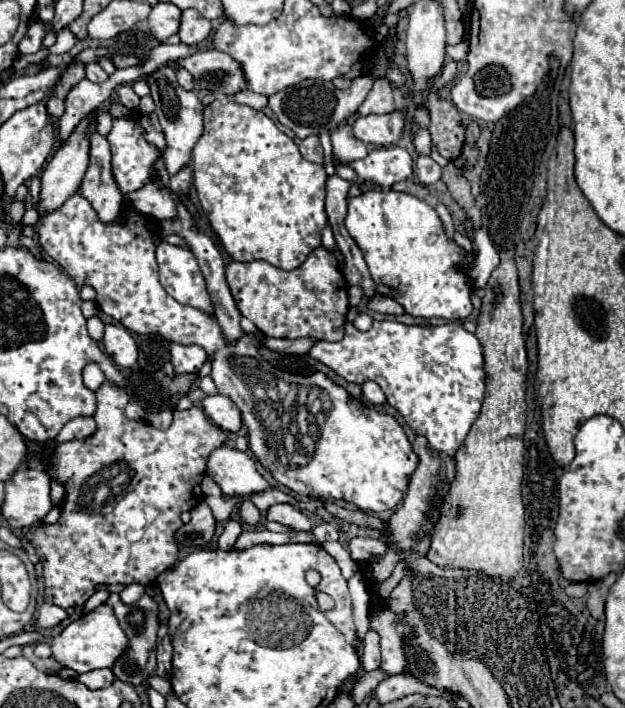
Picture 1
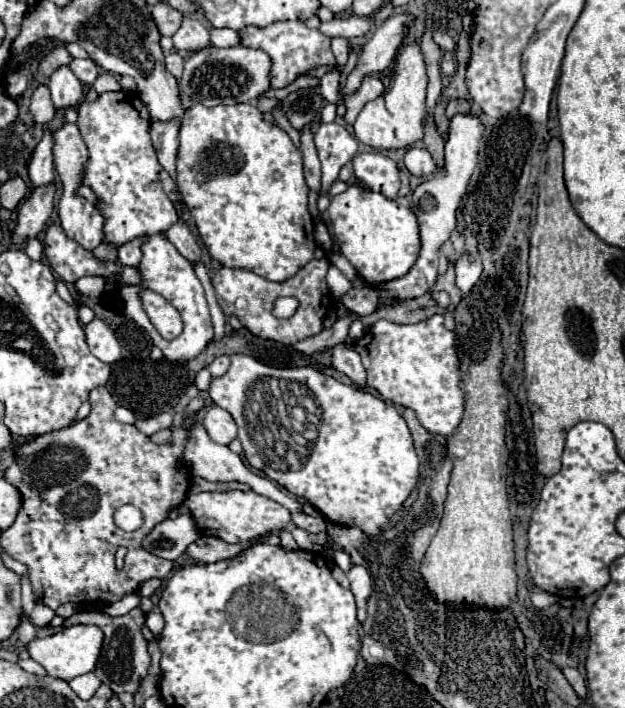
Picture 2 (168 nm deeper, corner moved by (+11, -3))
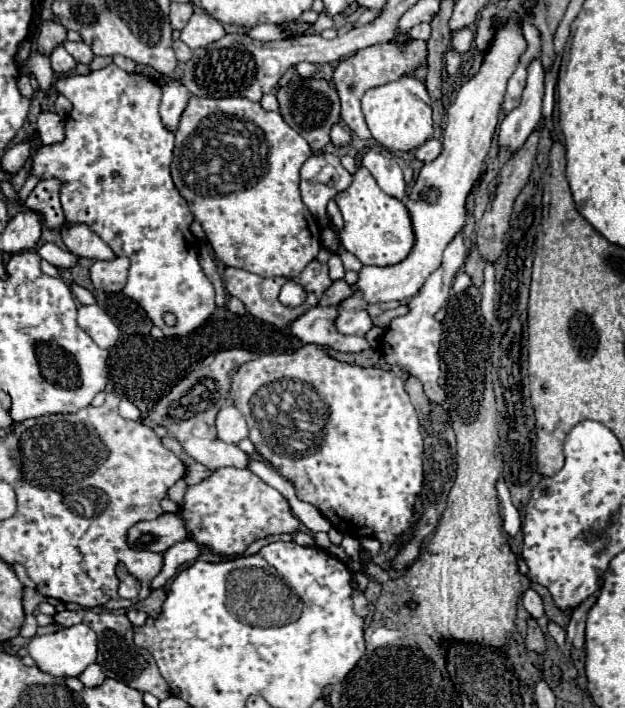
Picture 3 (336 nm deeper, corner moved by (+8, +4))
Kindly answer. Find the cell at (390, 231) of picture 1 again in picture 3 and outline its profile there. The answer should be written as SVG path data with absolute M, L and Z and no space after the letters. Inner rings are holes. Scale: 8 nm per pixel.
M359 166L353 182L347 190L339 192L335 196L335 202L343 214L345 228L339 234L341 244L347 252L355 254L361 264L373 264L373 266L391 266L407 258L407 254L413 248L415 234L411 228L411 218L403 202L395 200L393 196L387 196L375 182L373 174Z

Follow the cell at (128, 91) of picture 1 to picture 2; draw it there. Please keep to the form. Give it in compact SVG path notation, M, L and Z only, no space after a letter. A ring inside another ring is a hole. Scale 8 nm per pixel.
M104 73L104 75L100 75L100 77L96 79L94 89L96 89L96 93L98 93L98 95L102 95L102 93L110 93L110 91L120 91L122 87L120 87L120 83L116 81L116 77L114 77L114 75Z

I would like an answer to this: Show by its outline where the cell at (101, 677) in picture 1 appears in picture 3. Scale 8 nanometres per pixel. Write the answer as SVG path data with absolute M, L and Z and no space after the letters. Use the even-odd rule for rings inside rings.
M89 664L87 670L79 676L79 680L81 680L85 686L99 686L99 684L103 684L105 674L103 674L103 670L101 670L99 664Z

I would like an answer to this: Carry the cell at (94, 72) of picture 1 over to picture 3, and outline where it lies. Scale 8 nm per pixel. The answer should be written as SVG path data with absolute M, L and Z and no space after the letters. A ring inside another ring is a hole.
M67 42L67 44L65 44L65 50L67 50L77 62L89 64L89 62L93 60L93 52L91 52L91 48L89 48L85 42Z

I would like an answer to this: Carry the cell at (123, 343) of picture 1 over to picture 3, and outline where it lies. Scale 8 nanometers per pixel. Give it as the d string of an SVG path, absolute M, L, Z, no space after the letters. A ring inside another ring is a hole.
M79 306L77 310L77 324L99 344L101 348L115 346L119 338L119 328L111 322L111 318L97 306Z

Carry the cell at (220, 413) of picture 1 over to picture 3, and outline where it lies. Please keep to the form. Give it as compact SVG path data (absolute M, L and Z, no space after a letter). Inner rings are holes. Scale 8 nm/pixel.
M227 404L219 410L217 434L223 442L229 442L229 444L239 444L243 438L247 438L249 430L247 430L245 416L233 404Z

